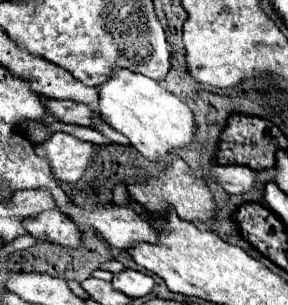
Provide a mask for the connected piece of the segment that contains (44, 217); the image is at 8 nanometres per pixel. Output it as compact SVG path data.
M45 211L37 213L29 219L25 219L25 229L29 235L33 235L39 241L51 241L63 247L79 247L81 245L81 233L75 227L75 223L61 211Z

